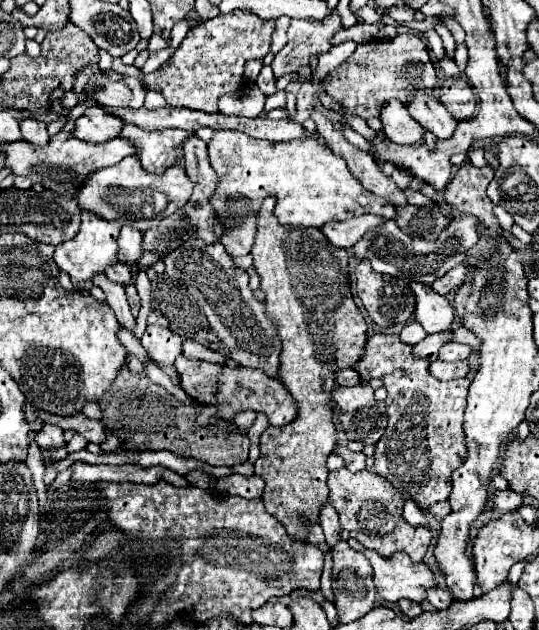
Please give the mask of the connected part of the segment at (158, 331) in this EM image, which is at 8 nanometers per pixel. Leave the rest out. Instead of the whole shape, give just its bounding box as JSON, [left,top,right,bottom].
[141,325,183,369]

